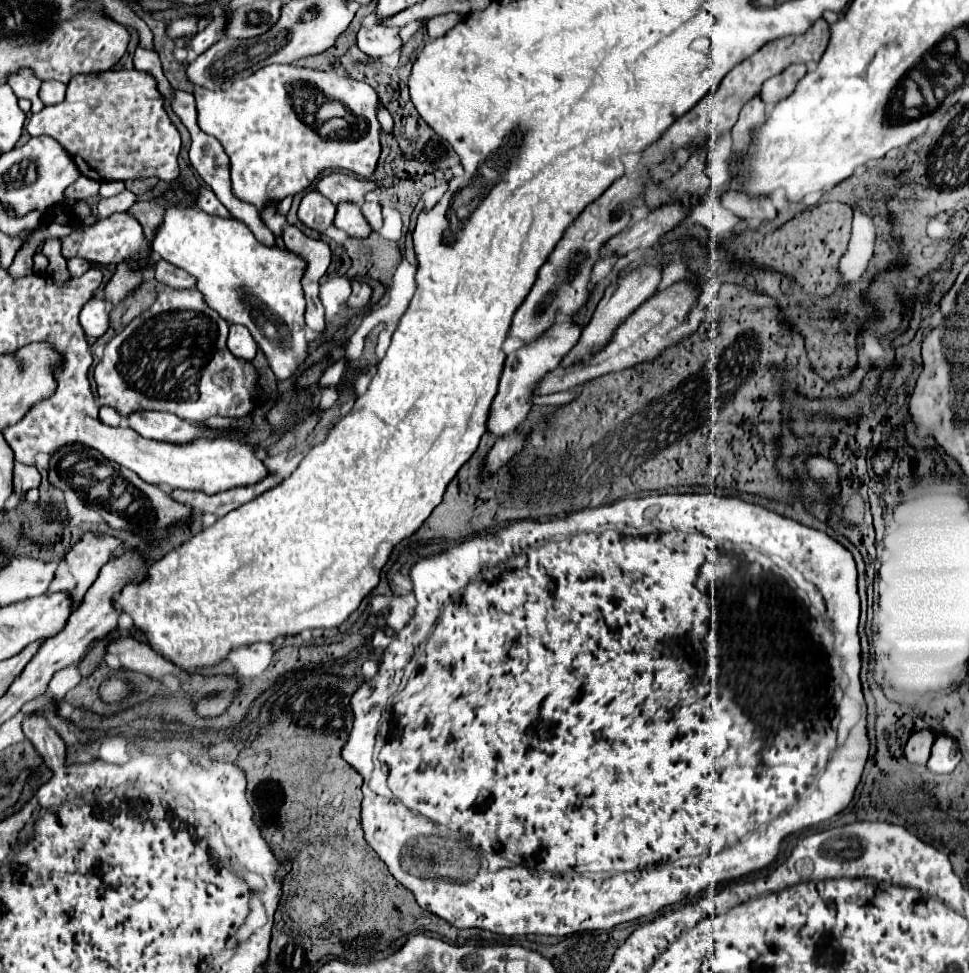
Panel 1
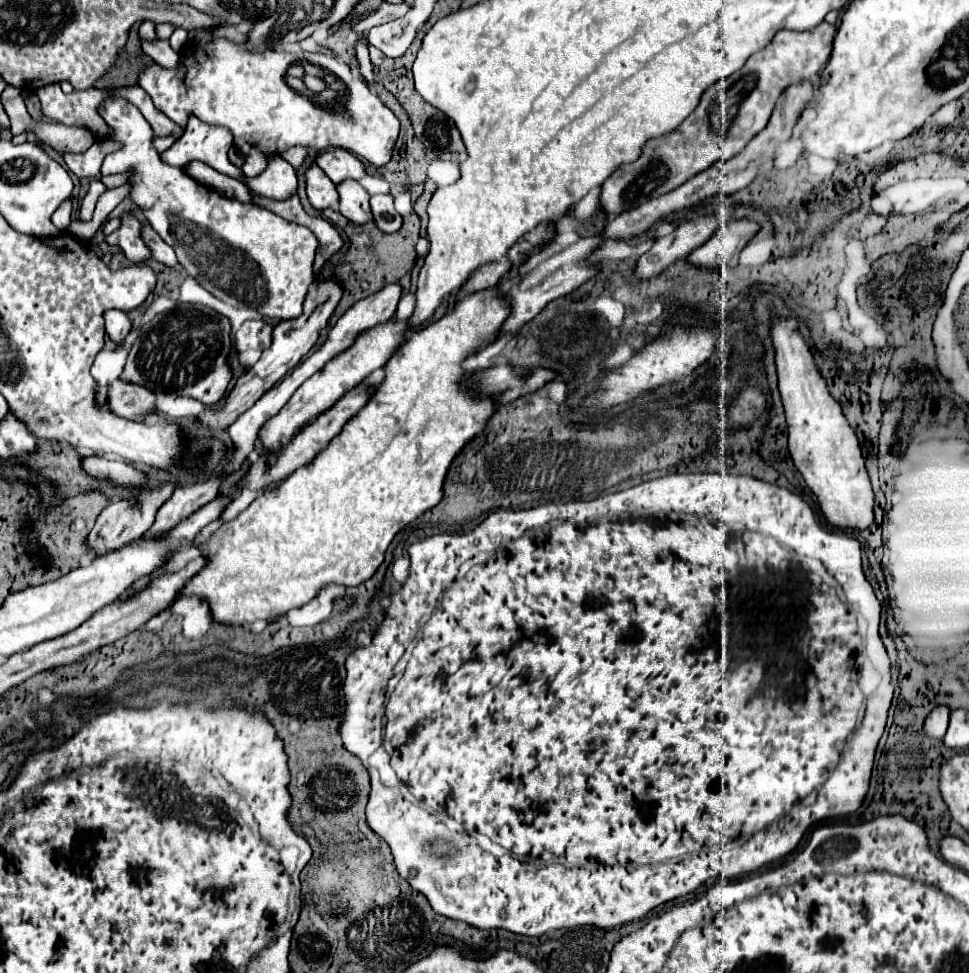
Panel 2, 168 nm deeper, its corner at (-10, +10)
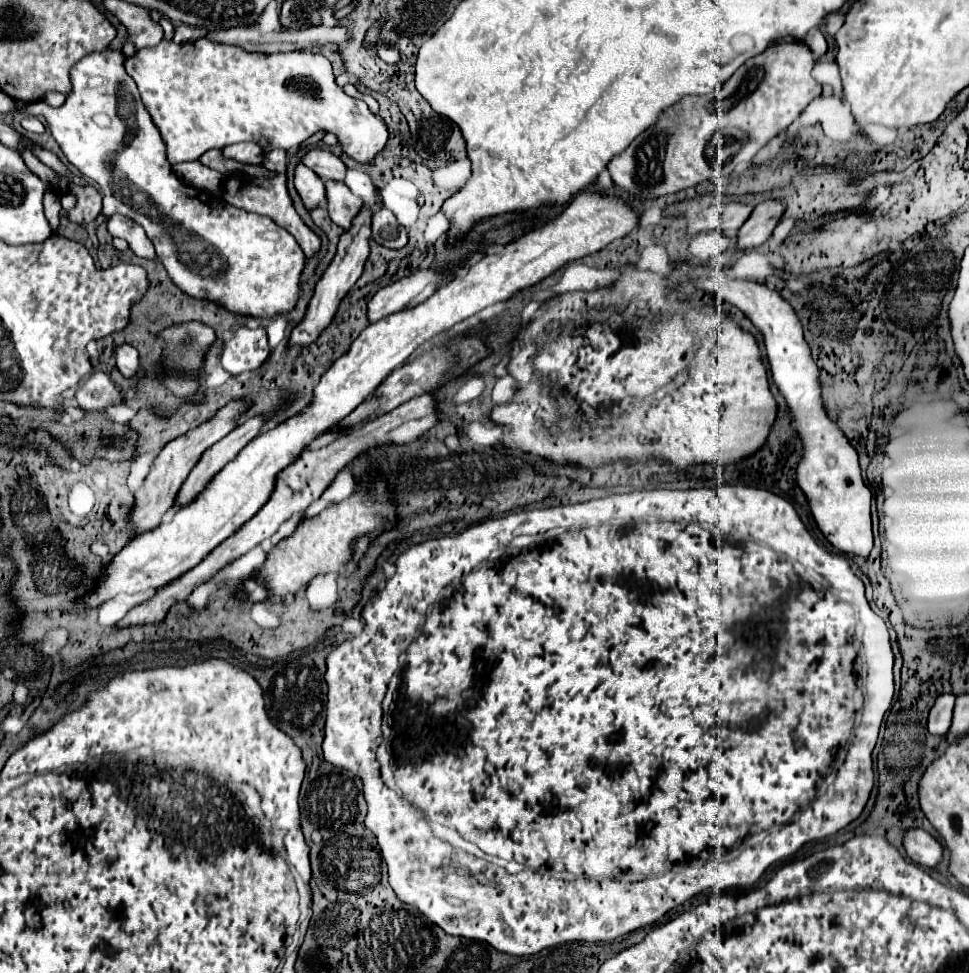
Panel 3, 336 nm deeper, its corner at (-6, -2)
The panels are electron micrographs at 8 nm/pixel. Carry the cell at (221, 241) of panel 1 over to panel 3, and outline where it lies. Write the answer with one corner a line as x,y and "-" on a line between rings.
119,49
85,55
71,71
71,91
61,107
53,109
41,101
27,107
25,113
45,117
49,131
67,161
99,187
105,215
125,215
145,229
169,277
187,295
219,301
231,311
253,317
275,317
293,311
299,293
299,275
305,265
305,255
299,243
269,217
231,207
221,201
219,195
205,195
205,191
189,187
173,173
171,163
165,157
165,141
161,139
149,111
145,111
137,85
127,75
123,63
125,55

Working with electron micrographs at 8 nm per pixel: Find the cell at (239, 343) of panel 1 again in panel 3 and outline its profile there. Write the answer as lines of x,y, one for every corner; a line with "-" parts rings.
239,327
233,337
223,345
221,365
225,371
237,377
241,373
259,369
269,357
269,353
271,349
267,343
267,331
263,327

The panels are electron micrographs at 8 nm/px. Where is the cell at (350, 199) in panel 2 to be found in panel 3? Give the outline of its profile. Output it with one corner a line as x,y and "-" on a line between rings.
325,181
325,189
327,189
327,209
331,221
343,229
349,229
353,217
363,207
363,199
353,195
343,181
341,183

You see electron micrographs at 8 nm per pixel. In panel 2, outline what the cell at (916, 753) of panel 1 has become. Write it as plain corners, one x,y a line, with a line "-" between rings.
935,707
925,719
925,735
931,739
943,739
949,725
949,707

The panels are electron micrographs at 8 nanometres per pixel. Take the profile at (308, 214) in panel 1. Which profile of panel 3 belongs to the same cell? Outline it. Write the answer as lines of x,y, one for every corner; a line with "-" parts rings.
297,163
293,183
307,209
313,209
325,203
325,187
321,177
315,171
309,171
309,167
305,167
303,163

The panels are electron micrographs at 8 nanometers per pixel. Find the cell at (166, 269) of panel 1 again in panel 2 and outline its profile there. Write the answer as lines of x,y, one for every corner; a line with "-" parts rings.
143,227
143,239
145,243
151,247
153,251
153,259
157,259
159,263
167,265
167,267
181,267
177,263
177,255
173,251
173,247
169,247
151,227

